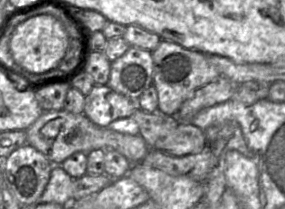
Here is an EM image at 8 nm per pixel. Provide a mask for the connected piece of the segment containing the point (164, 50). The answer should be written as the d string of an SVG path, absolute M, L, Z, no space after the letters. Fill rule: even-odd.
M161 40L152 51L154 63L153 86L158 93L158 111L176 116L181 105L191 98L195 91L220 77L219 71L208 61L207 55L186 49L177 43Z

